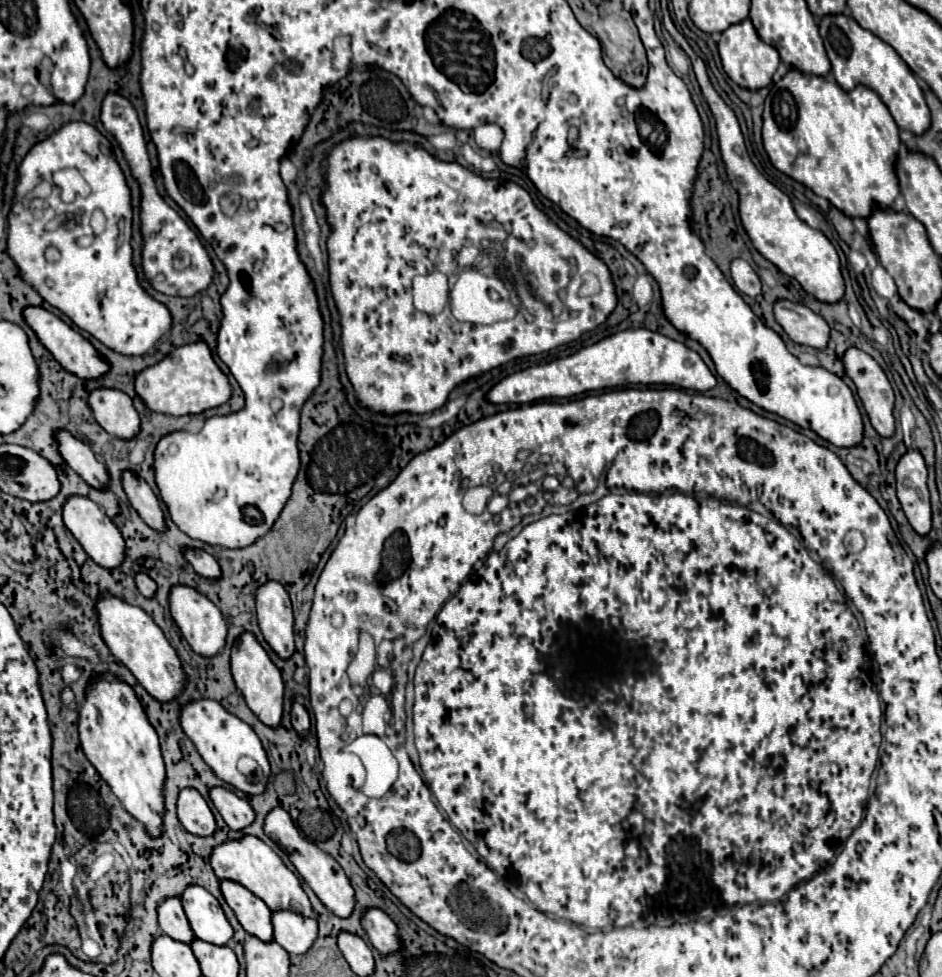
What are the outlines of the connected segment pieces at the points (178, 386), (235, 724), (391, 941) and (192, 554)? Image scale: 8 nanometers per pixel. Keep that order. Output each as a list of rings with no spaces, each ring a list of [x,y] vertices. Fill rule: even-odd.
[[[204,342],[178,346],[154,366],[138,372],[134,378],[134,390],[152,412],[170,416],[200,414],[208,408],[224,404],[232,396],[228,376],[222,374],[222,370],[216,366],[210,348]]]
[[[202,698],[202,700],[192,700],[180,708],[180,726],[182,726],[184,734],[194,742],[194,746],[200,752],[200,756],[204,758],[204,762],[214,770],[214,774],[220,780],[236,786],[238,790],[242,790],[246,794],[262,794],[266,780],[270,776],[270,764],[268,764],[266,752],[264,752],[256,732],[246,722],[242,722],[240,718],[236,718],[234,714],[224,710],[218,702]],[[242,756],[250,756],[256,760],[258,774],[254,780],[250,776],[238,772],[236,762]]]
[[[368,908],[362,914],[362,928],[368,934],[370,944],[380,954],[390,954],[390,950],[398,950],[398,928],[380,908]]]
[[[186,548],[184,558],[200,576],[212,578],[212,580],[220,576],[220,566],[218,566],[218,562],[212,554],[208,554],[204,550],[198,550],[198,548]]]

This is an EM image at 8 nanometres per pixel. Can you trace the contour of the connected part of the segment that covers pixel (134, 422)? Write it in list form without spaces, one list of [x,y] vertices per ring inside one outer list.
[[[96,388],[88,394],[88,404],[94,420],[112,436],[130,440],[140,432],[140,418],[134,404],[122,390]]]

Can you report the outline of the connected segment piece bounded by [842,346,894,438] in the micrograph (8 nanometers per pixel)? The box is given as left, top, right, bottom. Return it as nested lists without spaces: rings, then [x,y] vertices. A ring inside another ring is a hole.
[[[848,348],[844,352],[844,370],[856,386],[856,392],[864,404],[864,410],[884,438],[894,434],[894,392],[892,386],[880,368],[880,364],[862,352],[860,348]]]

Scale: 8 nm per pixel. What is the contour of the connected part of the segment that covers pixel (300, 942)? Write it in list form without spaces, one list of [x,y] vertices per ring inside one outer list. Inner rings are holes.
[[[292,910],[272,912],[274,940],[290,954],[304,954],[318,936],[318,924],[314,918],[306,918]]]

